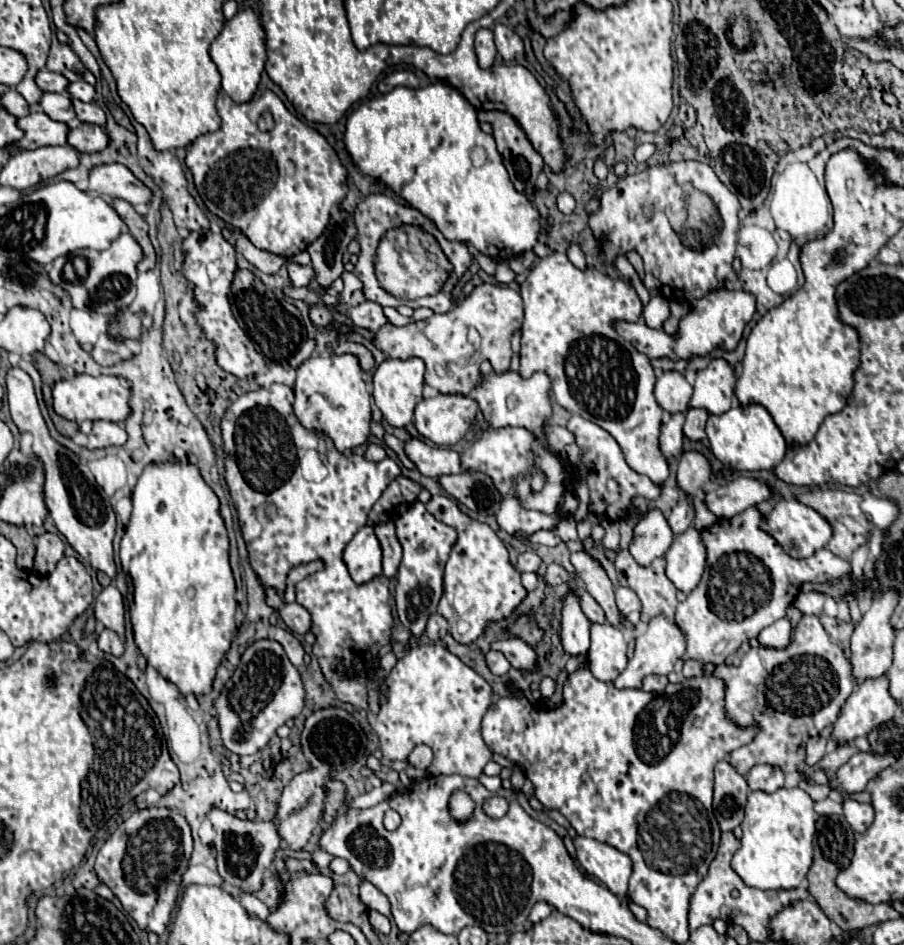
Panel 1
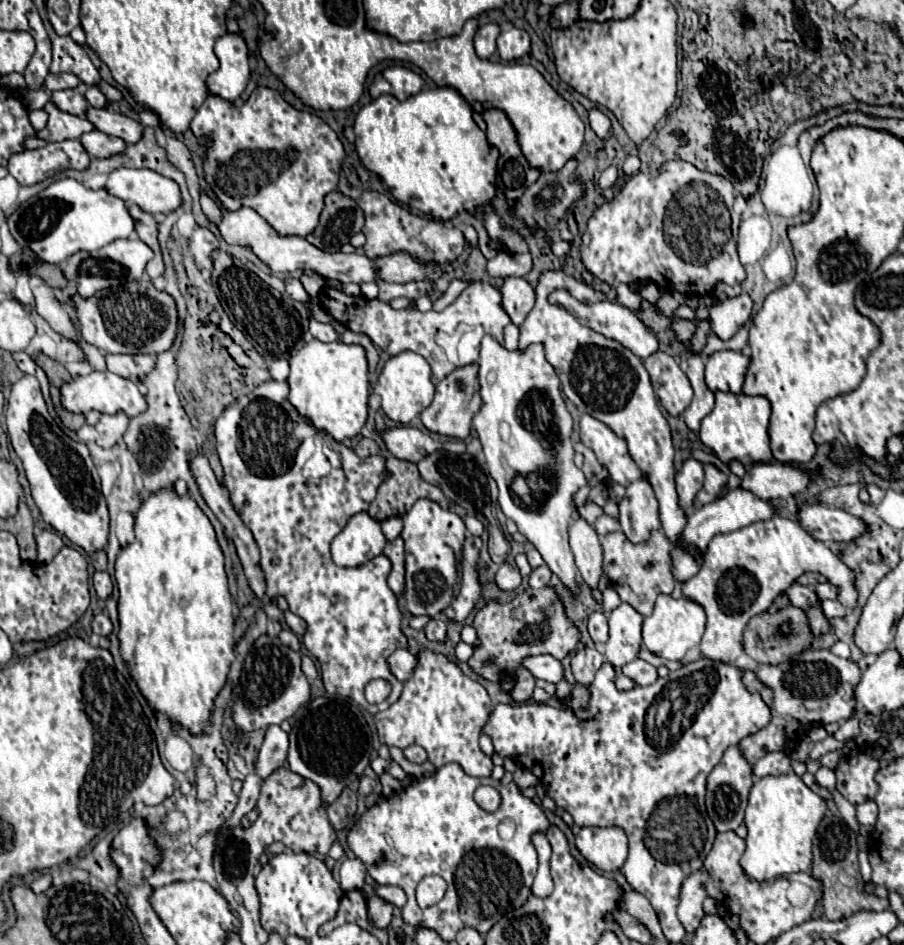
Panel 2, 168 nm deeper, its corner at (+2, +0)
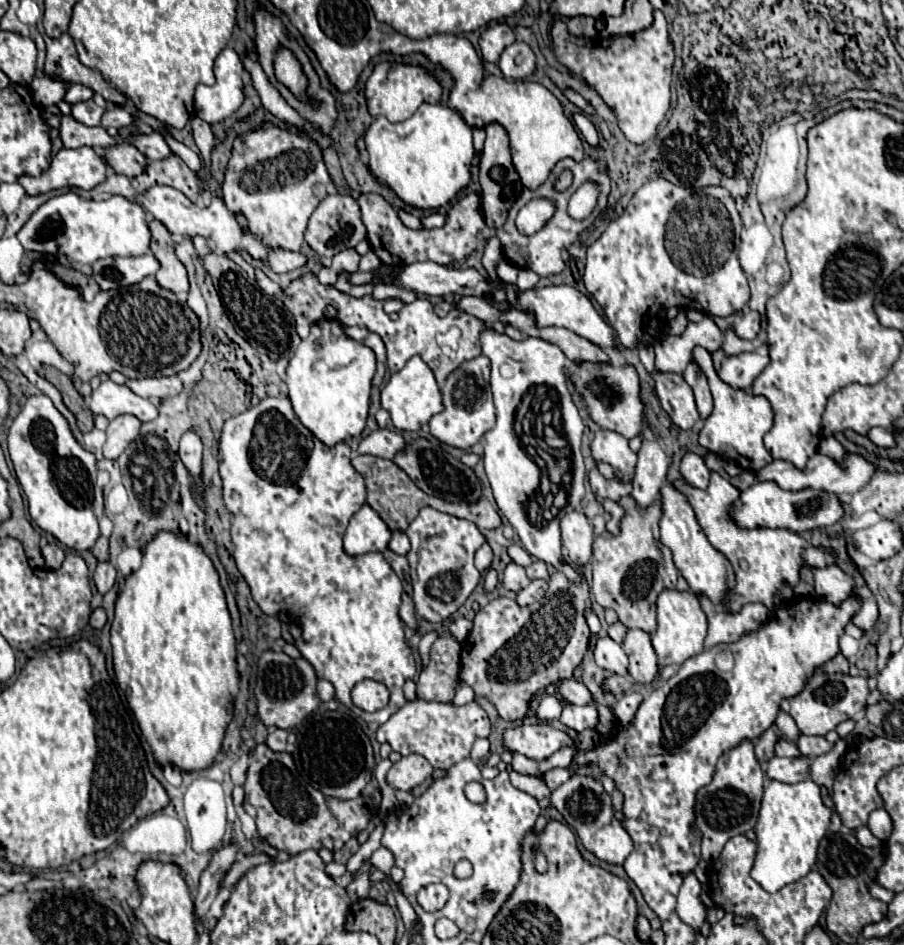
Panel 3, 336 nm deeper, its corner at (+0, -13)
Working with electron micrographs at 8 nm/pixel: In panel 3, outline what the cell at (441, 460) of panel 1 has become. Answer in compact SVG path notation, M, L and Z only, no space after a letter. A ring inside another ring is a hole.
M378 428L360 440L358 454L370 454L370 456L392 460L392 456L398 450L402 450L402 446L406 446L406 440L400 434L388 428Z

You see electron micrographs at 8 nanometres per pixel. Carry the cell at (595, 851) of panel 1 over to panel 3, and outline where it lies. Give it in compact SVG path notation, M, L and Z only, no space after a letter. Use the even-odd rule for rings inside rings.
M574 774L574 776L570 776L568 782L560 784L552 792L550 802L564 816L566 824L570 828L574 828L574 832L578 832L586 850L594 852L600 860L606 860L610 864L622 864L626 860L626 856L632 852L632 848L634 848L632 838L626 832L626 828L622 826L622 822L614 816L612 798L604 790L602 782L598 782L586 774Z

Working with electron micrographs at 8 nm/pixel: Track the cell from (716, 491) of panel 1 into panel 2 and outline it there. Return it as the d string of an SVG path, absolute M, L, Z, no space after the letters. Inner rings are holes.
M756 463L746 467L740 487L754 493L758 499L786 499L806 489L810 477L804 471L798 471L790 465L776 463Z

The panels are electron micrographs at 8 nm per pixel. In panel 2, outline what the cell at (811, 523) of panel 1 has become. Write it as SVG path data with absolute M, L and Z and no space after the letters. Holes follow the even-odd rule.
M802 503L798 507L798 523L802 529L810 533L812 539L818 541L852 541L860 537L864 531L864 523L850 515L844 513L842 509L836 507L826 507L822 503Z

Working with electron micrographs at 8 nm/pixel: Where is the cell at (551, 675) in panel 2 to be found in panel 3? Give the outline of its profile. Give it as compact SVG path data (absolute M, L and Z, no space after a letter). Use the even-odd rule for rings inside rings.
M572 678L572 680L562 682L558 688L560 688L560 692L562 692L564 700L566 700L566 702L570 702L570 704L578 704L578 706L596 704L596 702L594 702L594 698L592 698L592 694L590 694L590 690L588 690L584 684L576 682L574 678Z

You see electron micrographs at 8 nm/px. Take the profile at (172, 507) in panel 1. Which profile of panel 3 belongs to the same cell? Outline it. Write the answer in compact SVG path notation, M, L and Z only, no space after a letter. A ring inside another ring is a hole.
M162 532L142 550L142 554L144 554L142 566L136 572L132 572L132 576L126 578L126 586L124 586L120 598L116 600L116 616L114 616L112 628L110 628L114 674L118 678L120 688L126 694L128 706L134 712L134 718L138 722L138 728L140 728L142 736L150 744L150 750L152 750L154 760L158 762L158 766L162 766L162 768L164 766L174 766L182 772L204 770L204 768L212 766L216 754L220 752L226 726L230 724L232 714L234 714L232 708L234 708L234 700L236 700L236 694L238 694L238 682L240 682L238 670L236 670L236 640L234 640L234 632L232 632L232 620L230 620L230 614L228 614L228 608L226 608L224 590L220 588L218 574L216 574L210 558L204 554L204 550L198 544L188 542L184 536Z

